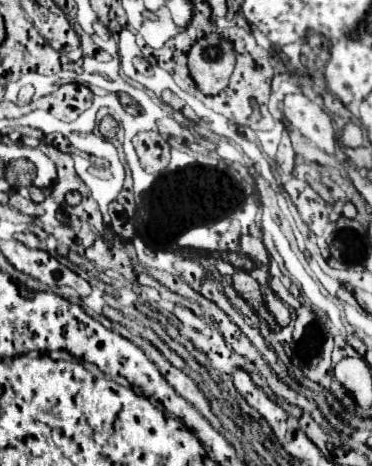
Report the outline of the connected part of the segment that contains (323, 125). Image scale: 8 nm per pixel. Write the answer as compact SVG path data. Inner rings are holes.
M288 94L284 98L284 116L308 140L336 156L336 132L326 110L310 102L304 94Z

